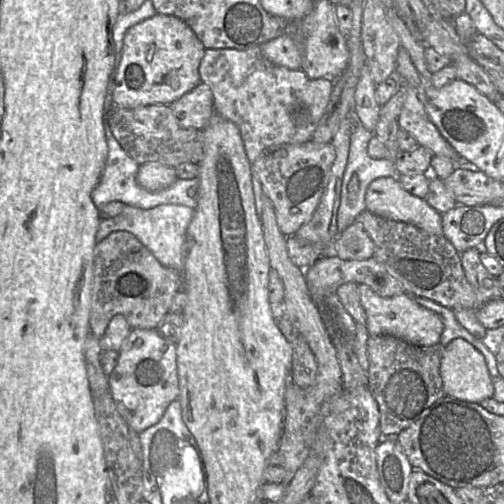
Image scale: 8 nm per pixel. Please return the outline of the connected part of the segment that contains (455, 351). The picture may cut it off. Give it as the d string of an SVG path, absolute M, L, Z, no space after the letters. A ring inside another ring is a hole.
M463 339L445 346L440 374L445 393L454 398L480 403L493 397L493 376L483 354Z

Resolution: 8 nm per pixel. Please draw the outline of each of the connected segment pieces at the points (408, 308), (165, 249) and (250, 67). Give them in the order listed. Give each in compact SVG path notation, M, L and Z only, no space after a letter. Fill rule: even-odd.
M358 284L360 302L366 314L366 327L370 336L392 335L417 346L439 343L443 323L433 311L421 306L408 293L394 297L381 297L366 284Z
M163 204L149 209L126 205L117 216L101 219L96 234L97 244L115 231L127 231L133 234L155 258L165 267L181 274L183 289L183 261L186 254L186 230L194 215L194 209L177 204Z
M260 46L247 50L206 49L199 73L200 80L212 90L215 112L238 126L252 164L271 148L311 140L336 79L310 79L302 69L276 65L263 56Z

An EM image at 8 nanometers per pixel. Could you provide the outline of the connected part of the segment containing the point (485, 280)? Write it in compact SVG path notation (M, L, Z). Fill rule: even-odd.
M472 247L461 253L461 263L468 282L483 302L500 297L497 277L490 274L480 260L481 249Z

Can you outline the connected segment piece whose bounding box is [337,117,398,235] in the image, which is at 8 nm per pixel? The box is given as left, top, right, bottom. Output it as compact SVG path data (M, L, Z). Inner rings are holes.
M355 117L355 123L353 125L353 129L351 132L350 137L350 148L349 148L349 154L348 154L348 162L346 164L343 181L342 181L342 189L341 189L341 201L340 206L338 209L337 214L337 228L338 228L338 235L340 232L342 232L344 229L346 229L348 226L350 226L352 223L356 221L357 216L366 210L366 204L365 204L365 194L367 187L369 184L380 177L396 177L398 175L396 168L395 168L395 162L390 159L374 159L369 156L368 154L368 143L370 139L373 137L374 132L367 130L362 124L359 122L356 122Z

